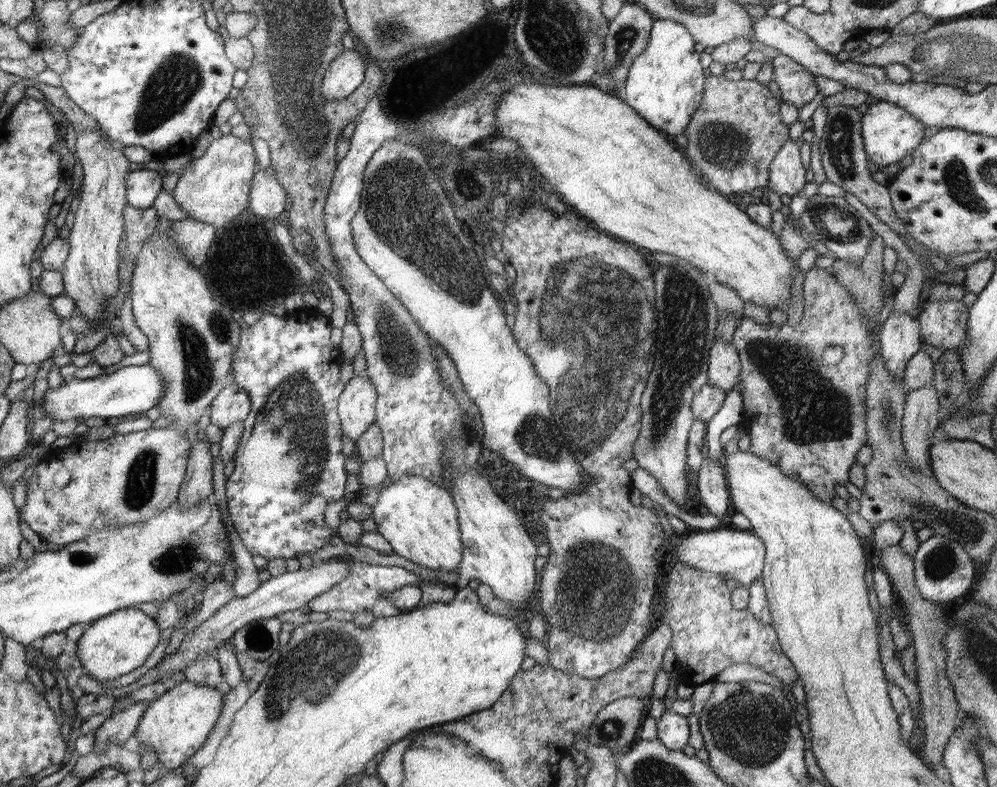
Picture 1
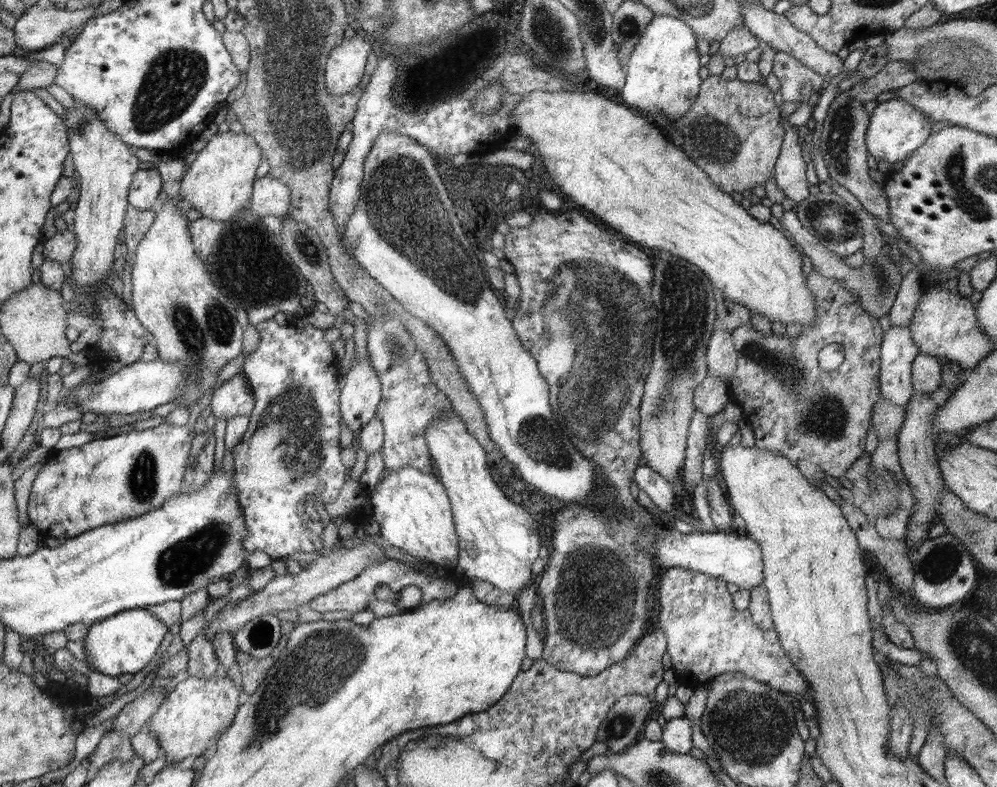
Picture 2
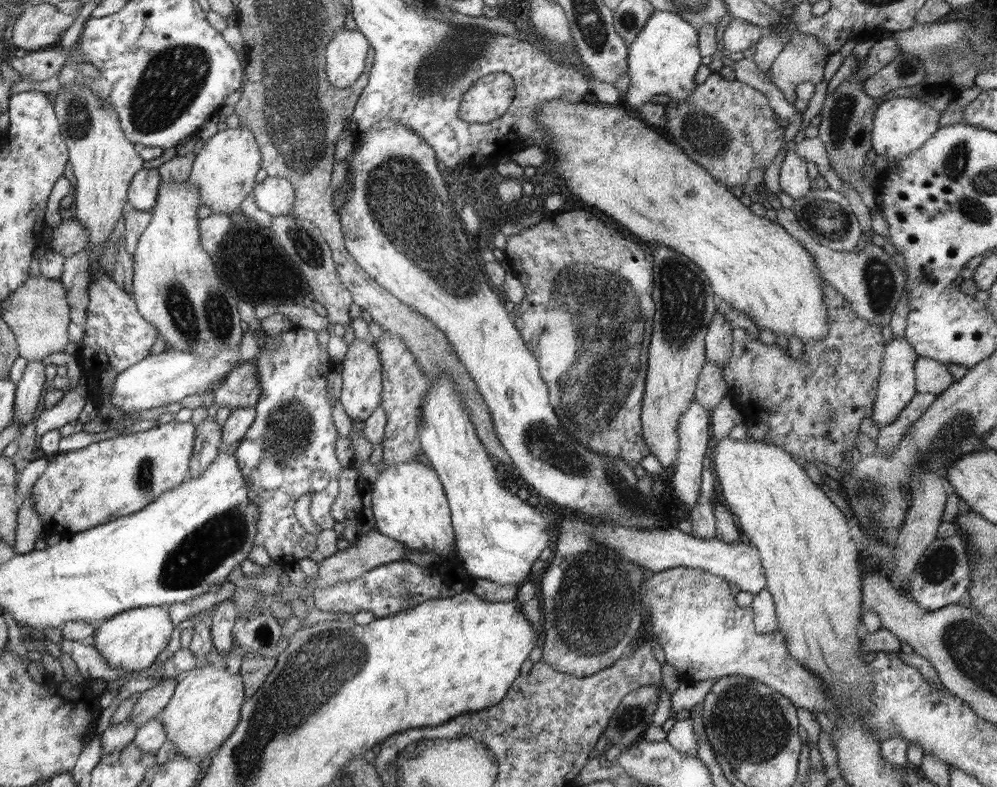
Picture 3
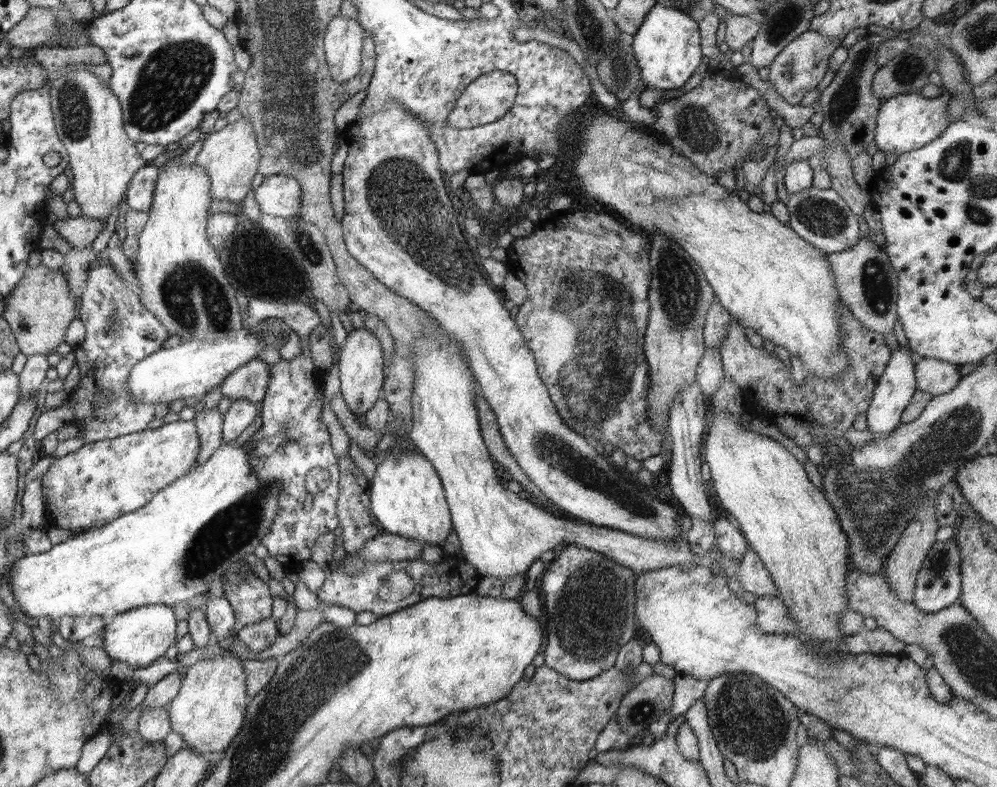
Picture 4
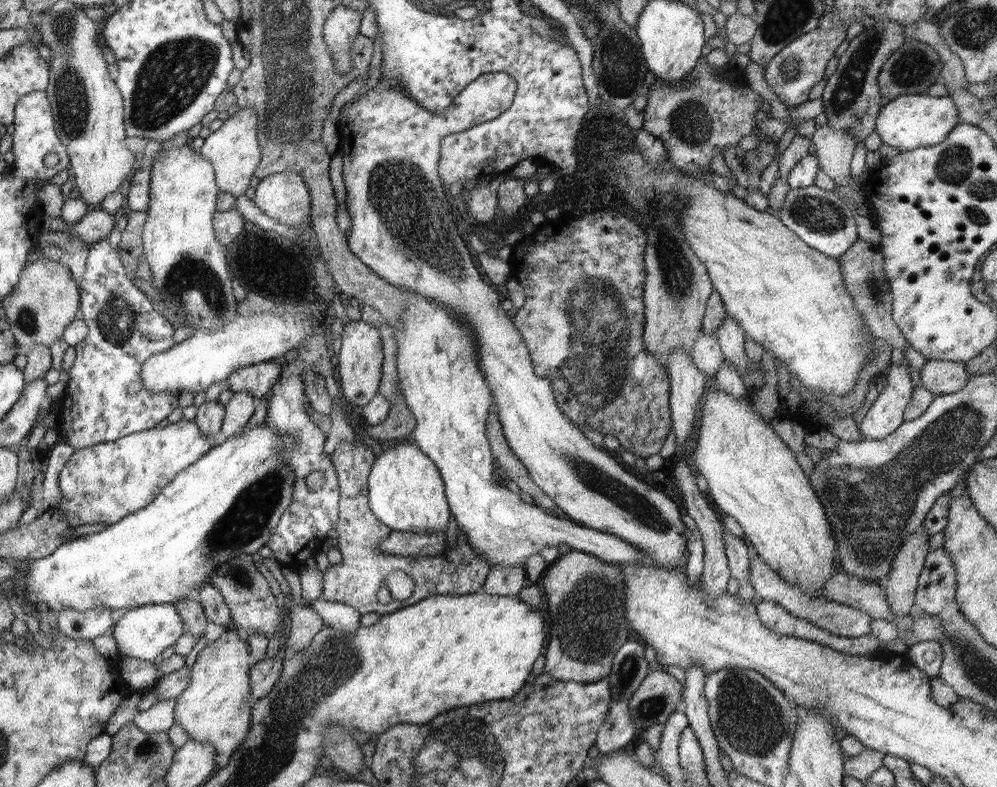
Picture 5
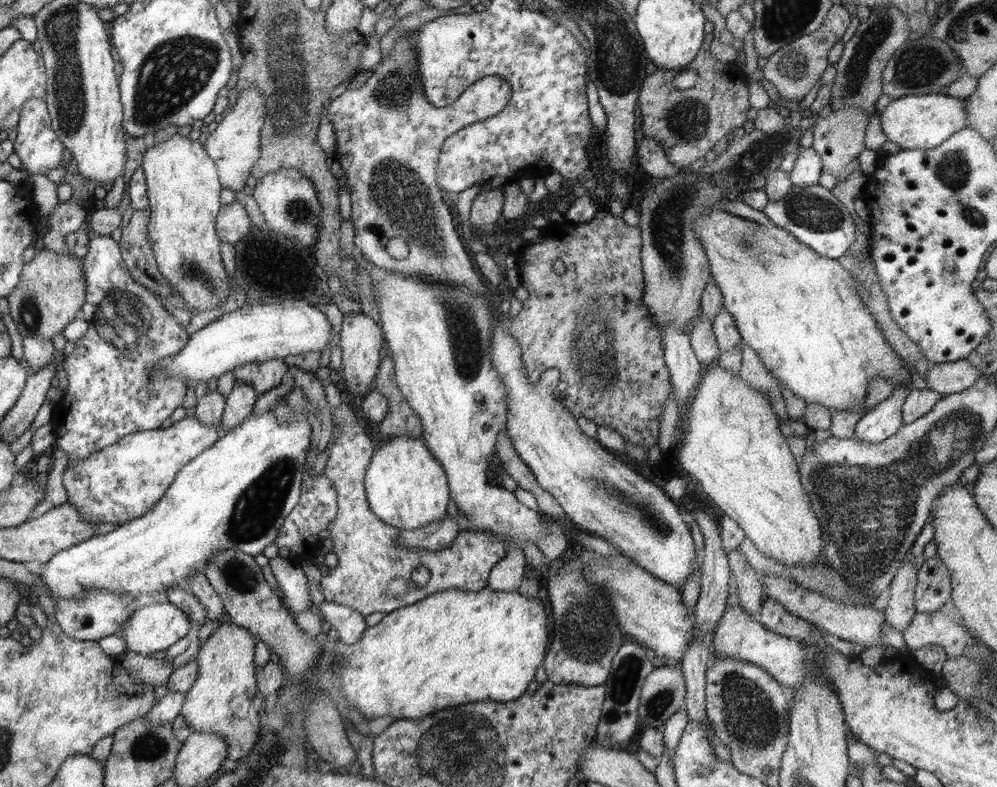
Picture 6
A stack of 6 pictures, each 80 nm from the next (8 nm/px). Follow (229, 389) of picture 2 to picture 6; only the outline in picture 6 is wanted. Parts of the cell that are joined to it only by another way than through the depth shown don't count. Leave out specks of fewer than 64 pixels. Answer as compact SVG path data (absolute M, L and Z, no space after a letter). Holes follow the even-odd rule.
M282 359L246 363L234 369L234 379L236 382L250 383L262 395L267 390L280 386L288 370L289 366Z

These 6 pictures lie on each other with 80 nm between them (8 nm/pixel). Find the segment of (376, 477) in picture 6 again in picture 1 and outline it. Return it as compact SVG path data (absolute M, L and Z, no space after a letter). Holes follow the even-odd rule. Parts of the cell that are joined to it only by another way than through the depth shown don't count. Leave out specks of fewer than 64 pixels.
M404 475L398 481L388 481L382 488L379 488L379 499L372 506L371 518L377 524L377 531L391 544L393 552L404 556L406 560L418 566L424 566L436 572L451 573L462 562L464 545L453 496L448 489L432 483L431 480L420 476Z

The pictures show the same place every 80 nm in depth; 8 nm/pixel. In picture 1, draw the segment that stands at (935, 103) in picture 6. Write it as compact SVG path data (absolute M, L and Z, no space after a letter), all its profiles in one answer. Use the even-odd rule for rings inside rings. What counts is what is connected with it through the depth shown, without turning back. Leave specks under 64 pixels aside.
M886 101L870 105L862 114L860 122L862 141L868 160L878 164L880 168L894 165L908 154L912 155L913 150L923 142L926 128L922 121L916 120L906 109Z

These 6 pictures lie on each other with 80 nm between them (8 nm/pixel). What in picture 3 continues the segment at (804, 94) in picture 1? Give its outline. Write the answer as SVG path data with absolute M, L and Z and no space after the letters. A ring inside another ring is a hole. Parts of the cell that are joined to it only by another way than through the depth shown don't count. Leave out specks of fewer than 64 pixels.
M799 33L783 46L768 74L785 96L785 101L794 103L798 84L818 84L825 80L824 67L831 54L812 35Z

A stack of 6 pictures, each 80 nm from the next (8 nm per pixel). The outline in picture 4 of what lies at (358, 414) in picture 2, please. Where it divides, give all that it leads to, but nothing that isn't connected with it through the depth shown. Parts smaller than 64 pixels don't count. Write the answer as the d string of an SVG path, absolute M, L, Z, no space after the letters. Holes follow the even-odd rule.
M367 328L354 329L346 337L345 346L339 348L336 363L339 366L341 395L345 401L347 411L354 415L366 415L368 410L376 405L376 402L382 398L382 388L386 384L386 355L383 351L383 346L376 336L372 335L372 331Z

